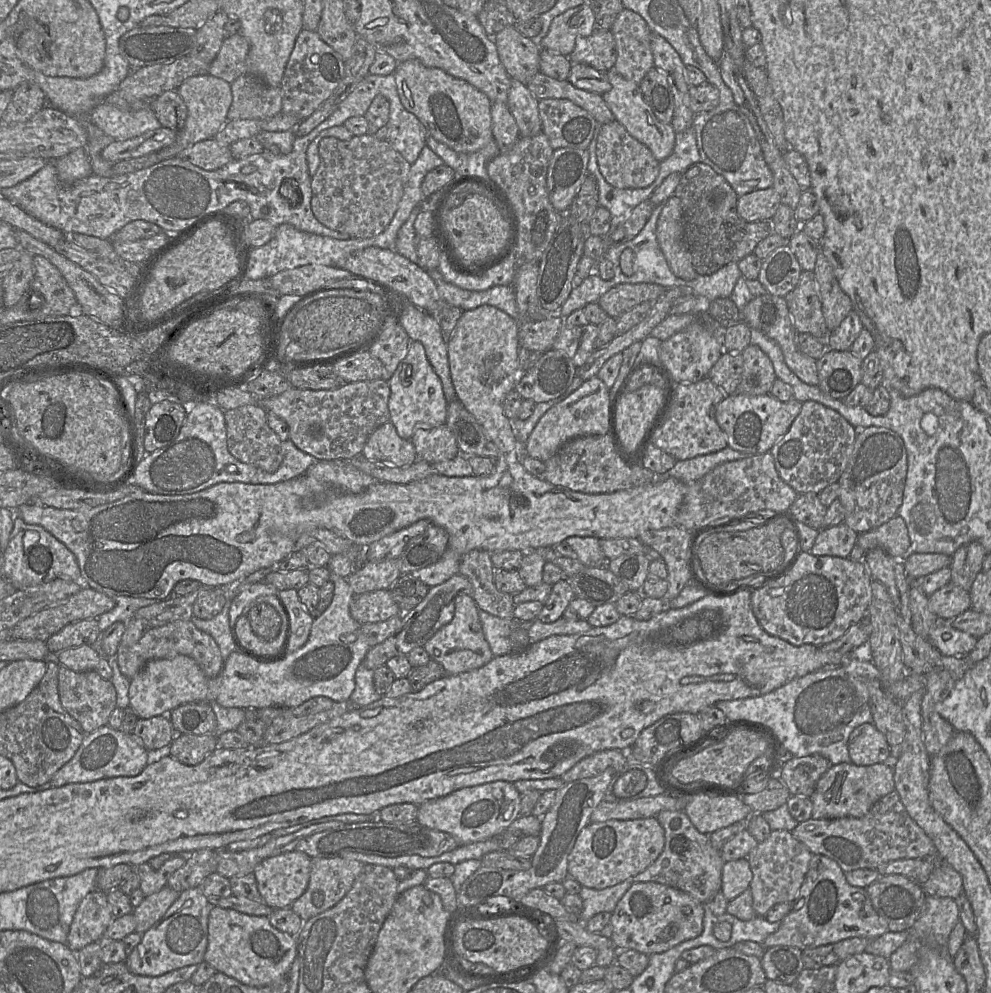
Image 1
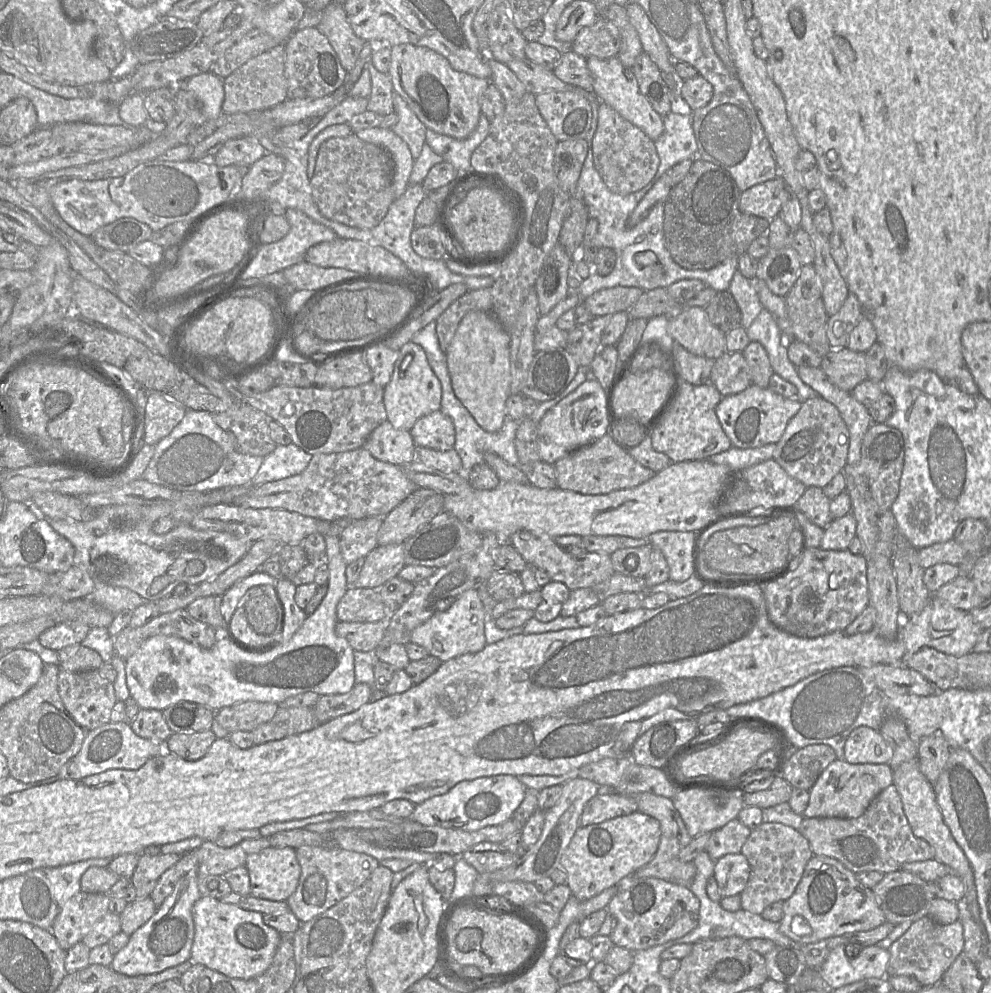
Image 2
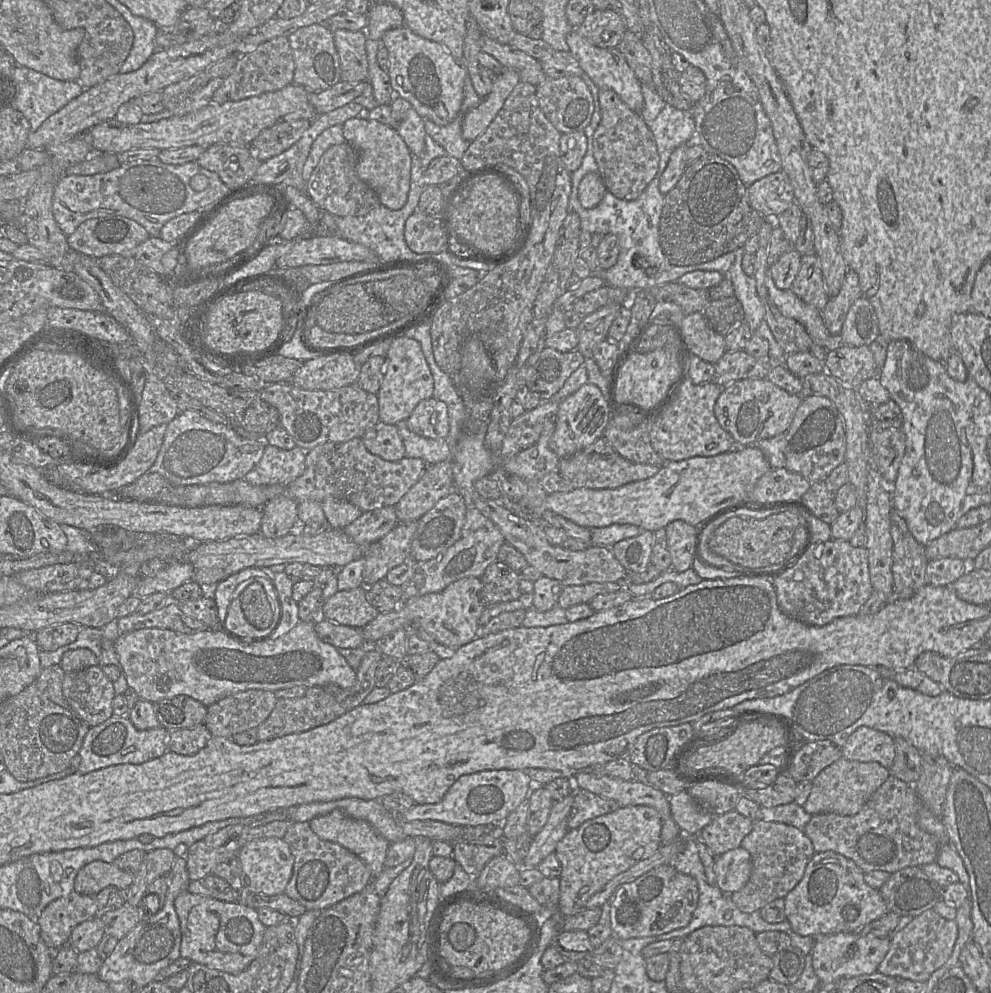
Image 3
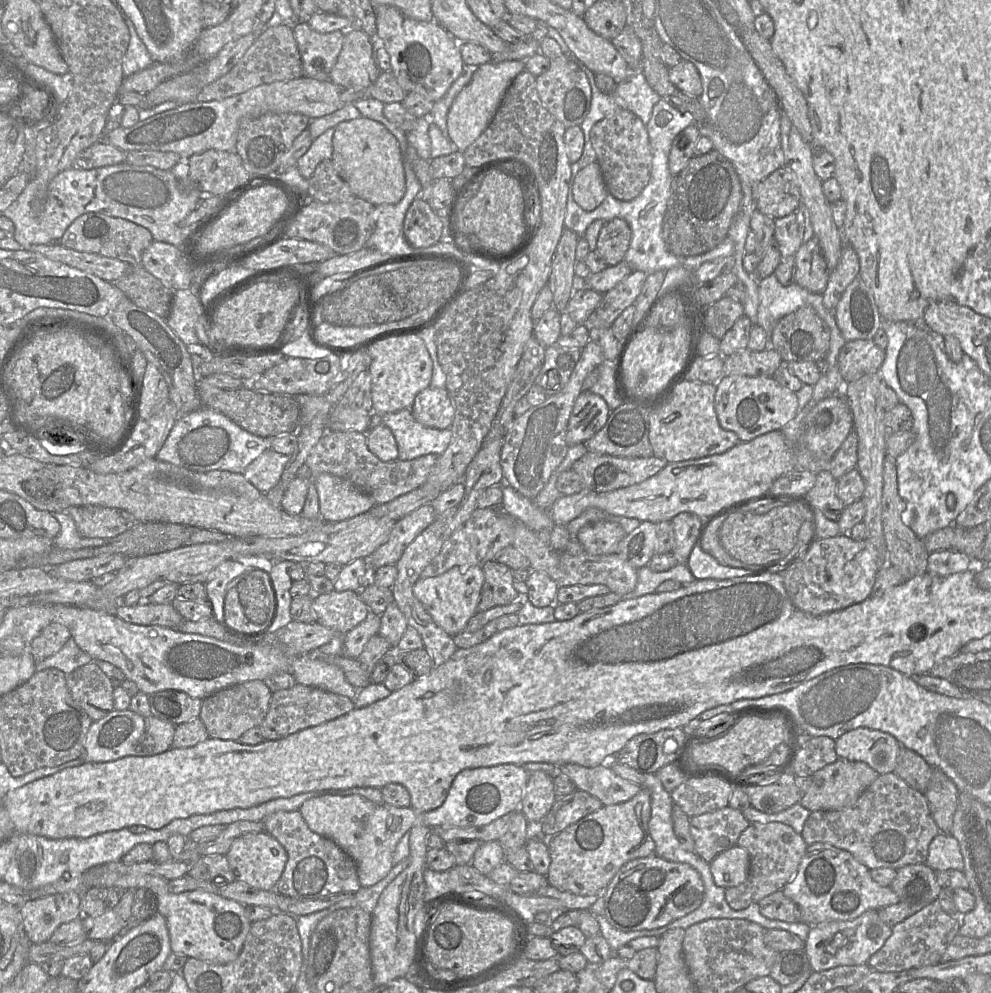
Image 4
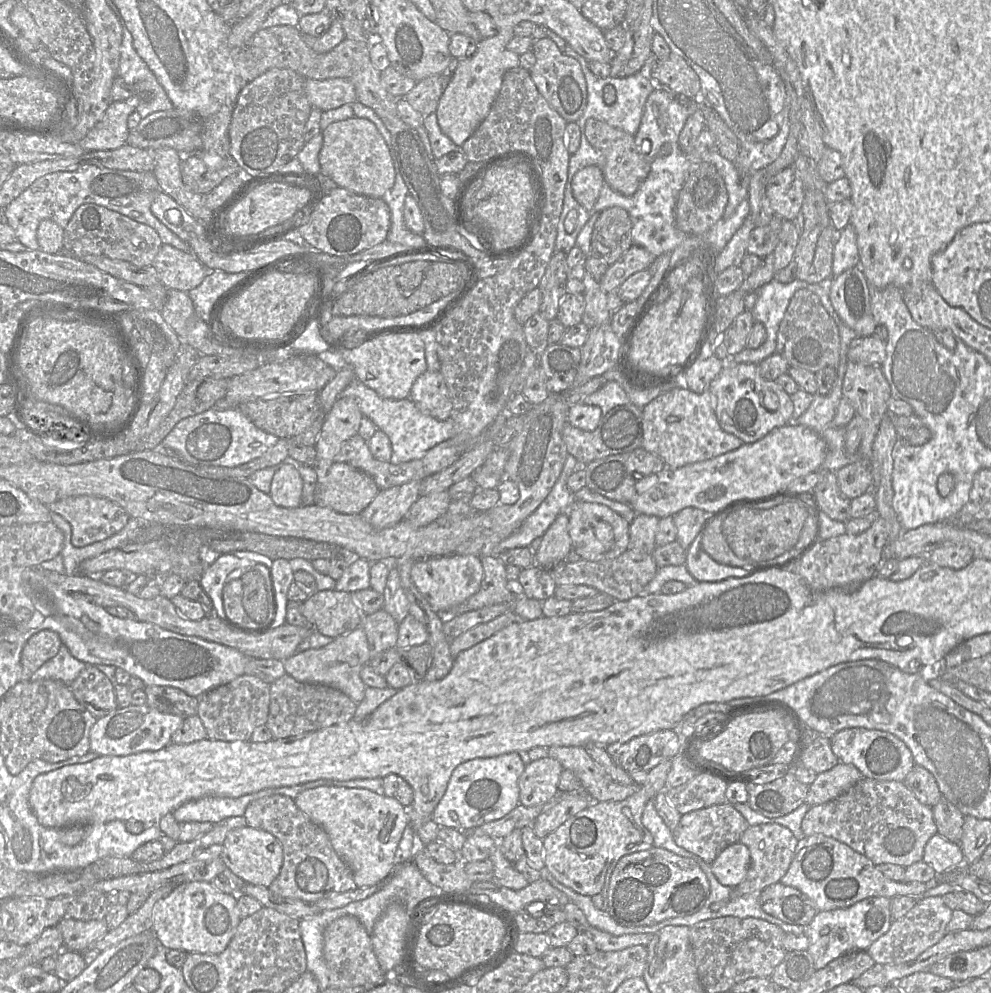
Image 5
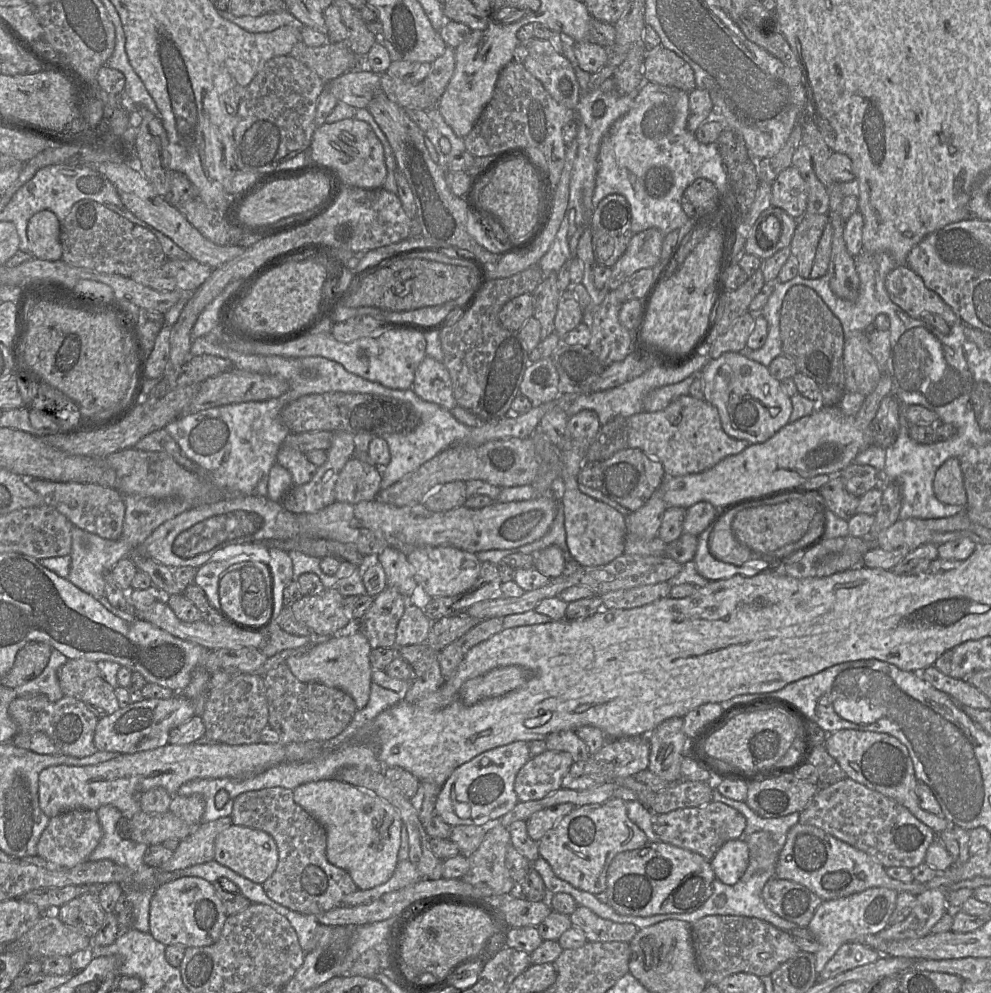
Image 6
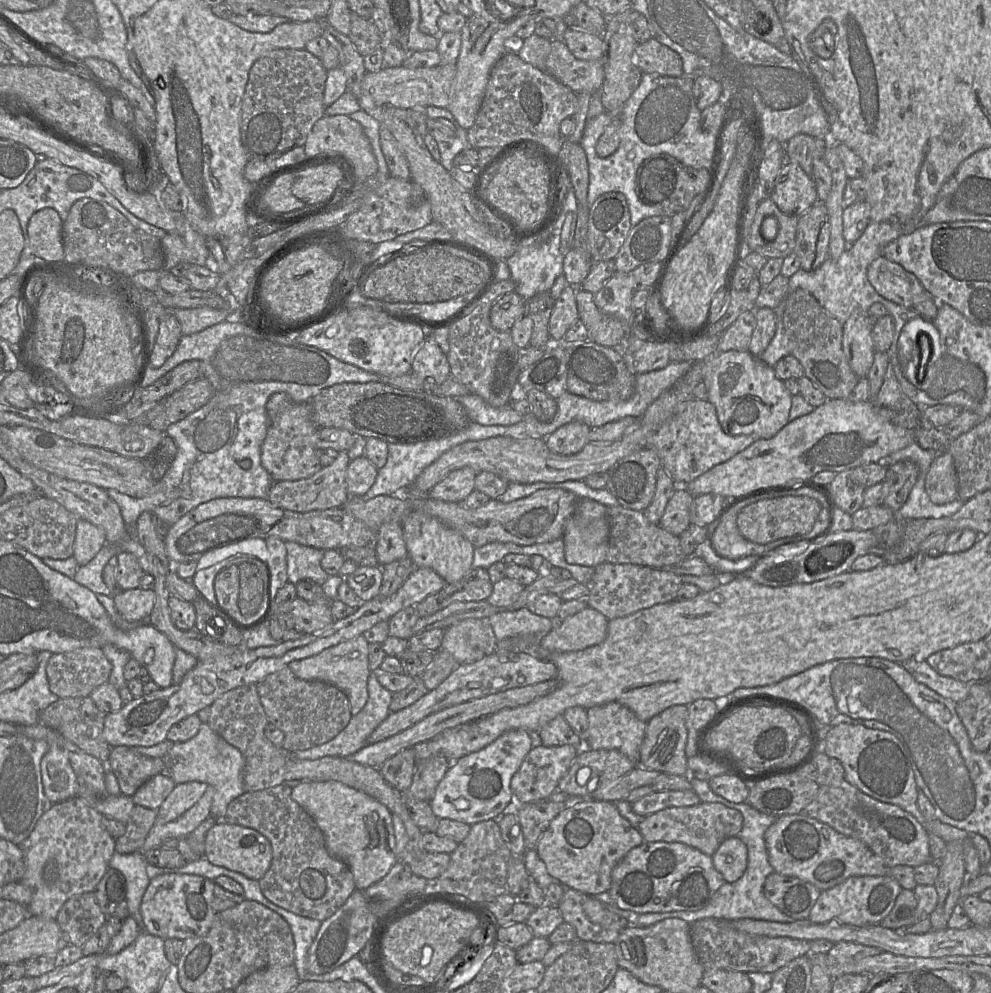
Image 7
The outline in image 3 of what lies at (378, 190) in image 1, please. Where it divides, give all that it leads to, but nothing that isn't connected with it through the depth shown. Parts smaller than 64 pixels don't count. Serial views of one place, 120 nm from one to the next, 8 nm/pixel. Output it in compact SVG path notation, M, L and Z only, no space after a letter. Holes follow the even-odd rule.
M344 142L328 148L321 156L306 182L306 194L321 209L338 216L362 216L377 208L381 202L377 193L357 174L358 152Z

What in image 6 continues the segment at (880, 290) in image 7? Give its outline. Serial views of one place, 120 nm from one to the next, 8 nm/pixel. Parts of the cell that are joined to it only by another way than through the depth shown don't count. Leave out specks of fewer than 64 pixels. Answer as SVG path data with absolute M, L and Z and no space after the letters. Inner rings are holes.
M906 264L896 266L886 277L886 289L891 301L914 319L921 319L924 312L941 316L949 325L961 321L952 308L934 291L928 289L922 278Z

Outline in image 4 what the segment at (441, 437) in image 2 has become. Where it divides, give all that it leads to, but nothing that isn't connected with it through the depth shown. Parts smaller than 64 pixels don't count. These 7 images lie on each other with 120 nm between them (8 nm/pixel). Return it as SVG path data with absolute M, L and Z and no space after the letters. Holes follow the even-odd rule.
M431 386L417 394L410 410L418 423L435 429L450 428L455 414L447 389Z

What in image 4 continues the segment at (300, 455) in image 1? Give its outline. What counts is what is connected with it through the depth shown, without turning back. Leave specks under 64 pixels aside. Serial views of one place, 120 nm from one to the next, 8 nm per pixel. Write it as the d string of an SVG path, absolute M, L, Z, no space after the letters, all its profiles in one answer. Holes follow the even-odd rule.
M273 449L264 451L244 471L244 477L260 492L267 494L281 479L291 456Z

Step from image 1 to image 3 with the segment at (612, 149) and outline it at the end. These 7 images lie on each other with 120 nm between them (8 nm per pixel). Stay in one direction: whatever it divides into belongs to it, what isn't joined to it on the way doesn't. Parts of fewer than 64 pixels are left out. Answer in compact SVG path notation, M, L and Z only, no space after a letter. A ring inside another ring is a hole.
M599 88L599 104L601 109L601 121L593 135L593 153L598 165L599 173L606 188L617 198L624 200L637 199L648 184L654 179L660 157L653 134L649 126L640 114L632 111L611 89Z

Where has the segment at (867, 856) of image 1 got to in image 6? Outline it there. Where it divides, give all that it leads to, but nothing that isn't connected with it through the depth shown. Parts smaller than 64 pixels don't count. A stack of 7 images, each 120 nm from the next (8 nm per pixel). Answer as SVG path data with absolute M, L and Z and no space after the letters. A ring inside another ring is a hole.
M847 777L820 787L800 812L799 822L821 828L835 838L862 850L884 868L912 869L919 866L925 862L926 851L937 838L937 834L906 807Z

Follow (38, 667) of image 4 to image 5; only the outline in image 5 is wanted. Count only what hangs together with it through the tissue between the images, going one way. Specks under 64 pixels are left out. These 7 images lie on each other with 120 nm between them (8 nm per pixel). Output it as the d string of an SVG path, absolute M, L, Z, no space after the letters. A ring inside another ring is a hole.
M62 643L58 653L35 671L29 680L53 679L70 685L86 665L73 657L69 649Z

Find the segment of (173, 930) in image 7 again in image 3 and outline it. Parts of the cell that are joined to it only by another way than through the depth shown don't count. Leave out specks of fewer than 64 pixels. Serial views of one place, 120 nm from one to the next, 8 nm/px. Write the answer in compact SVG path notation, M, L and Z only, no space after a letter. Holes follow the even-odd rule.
M93 861L79 870L74 891L80 895L94 897L109 886L129 888L133 879L134 875L119 869L114 863ZM183 892L174 901L181 930L180 957L229 974L244 971L257 957L265 931L257 909Z

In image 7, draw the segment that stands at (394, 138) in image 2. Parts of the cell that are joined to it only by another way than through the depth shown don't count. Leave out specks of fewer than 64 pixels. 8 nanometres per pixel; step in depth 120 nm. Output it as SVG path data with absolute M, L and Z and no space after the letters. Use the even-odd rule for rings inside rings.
M325 114L312 127L303 146L308 159L341 158L348 166L353 183L373 177L378 164L372 151L370 141L364 133L363 127L347 115L330 116Z

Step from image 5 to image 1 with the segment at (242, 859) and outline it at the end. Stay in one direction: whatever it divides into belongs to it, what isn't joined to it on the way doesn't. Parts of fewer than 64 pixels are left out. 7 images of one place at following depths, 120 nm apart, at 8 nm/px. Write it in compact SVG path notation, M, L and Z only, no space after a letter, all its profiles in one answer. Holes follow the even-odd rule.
M289 851L260 862L253 874L257 889L269 907L289 908L307 889L311 858L300 851Z

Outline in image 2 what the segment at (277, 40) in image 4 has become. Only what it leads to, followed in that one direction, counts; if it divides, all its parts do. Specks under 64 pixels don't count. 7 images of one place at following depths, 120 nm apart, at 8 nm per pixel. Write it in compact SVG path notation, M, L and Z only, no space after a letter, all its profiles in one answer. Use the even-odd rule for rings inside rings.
M279 44L249 59L223 79L225 95L222 112L225 114L262 112L287 100L288 87L284 74L284 63L285 44Z

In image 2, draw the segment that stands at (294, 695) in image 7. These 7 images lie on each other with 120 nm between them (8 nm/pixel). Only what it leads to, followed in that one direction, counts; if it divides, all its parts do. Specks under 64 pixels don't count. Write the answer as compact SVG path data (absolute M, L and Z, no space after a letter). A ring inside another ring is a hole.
M279 707L271 720L259 725L251 731L251 736L254 745L258 745L307 732L317 728L319 725L321 724L314 713L314 707Z

